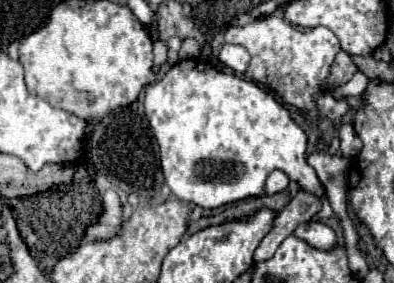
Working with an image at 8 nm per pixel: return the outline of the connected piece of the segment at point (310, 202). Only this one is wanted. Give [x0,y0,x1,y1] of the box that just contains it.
[254,191,320,265]

